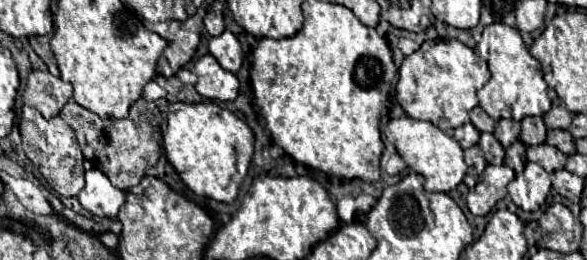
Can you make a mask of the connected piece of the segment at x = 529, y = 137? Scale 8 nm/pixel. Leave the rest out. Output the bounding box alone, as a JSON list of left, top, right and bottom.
[521,117,545,145]

